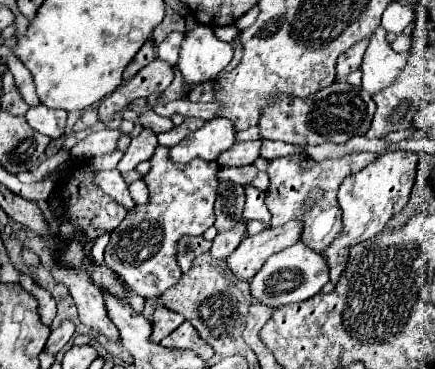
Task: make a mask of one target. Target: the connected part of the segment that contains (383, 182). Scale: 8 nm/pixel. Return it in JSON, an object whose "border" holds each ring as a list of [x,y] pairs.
{"border":[[[391,152],[391,154],[379,154],[379,158],[363,168],[361,172],[345,178],[339,186],[339,206],[343,210],[343,230],[337,240],[329,248],[325,248],[321,254],[325,256],[325,262],[329,266],[329,280],[335,284],[345,268],[349,248],[373,238],[379,234],[387,220],[403,210],[403,206],[409,200],[411,188],[415,184],[417,176],[417,164],[419,164],[419,154],[417,152]]]}

